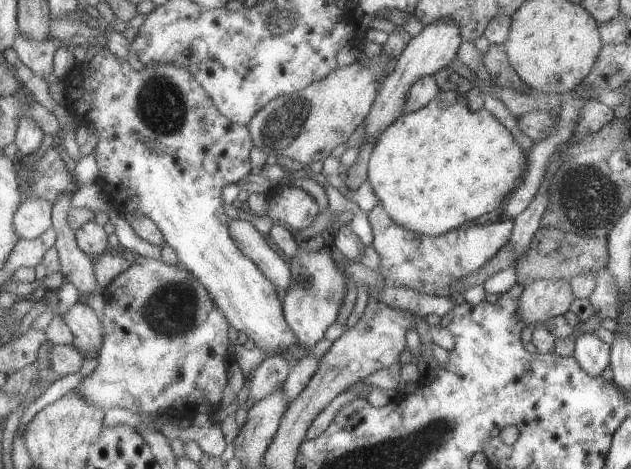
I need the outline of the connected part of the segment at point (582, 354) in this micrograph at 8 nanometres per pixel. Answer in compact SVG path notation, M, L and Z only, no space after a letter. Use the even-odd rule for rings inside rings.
M580 332L575 337L575 355L582 369L592 377L600 375L611 360L611 345L604 342L595 332Z

